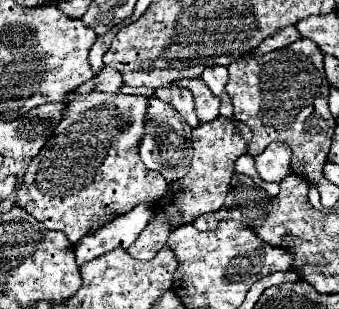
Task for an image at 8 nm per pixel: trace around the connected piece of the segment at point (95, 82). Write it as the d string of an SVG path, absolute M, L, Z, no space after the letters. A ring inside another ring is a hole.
M103 67L97 77L93 77L91 81L87 81L87 83L83 83L83 85L79 85L73 93L81 93L81 95L83 95L83 93L93 93L93 91L119 93L121 87L123 87L121 75L119 75L115 69L111 69L111 67Z

